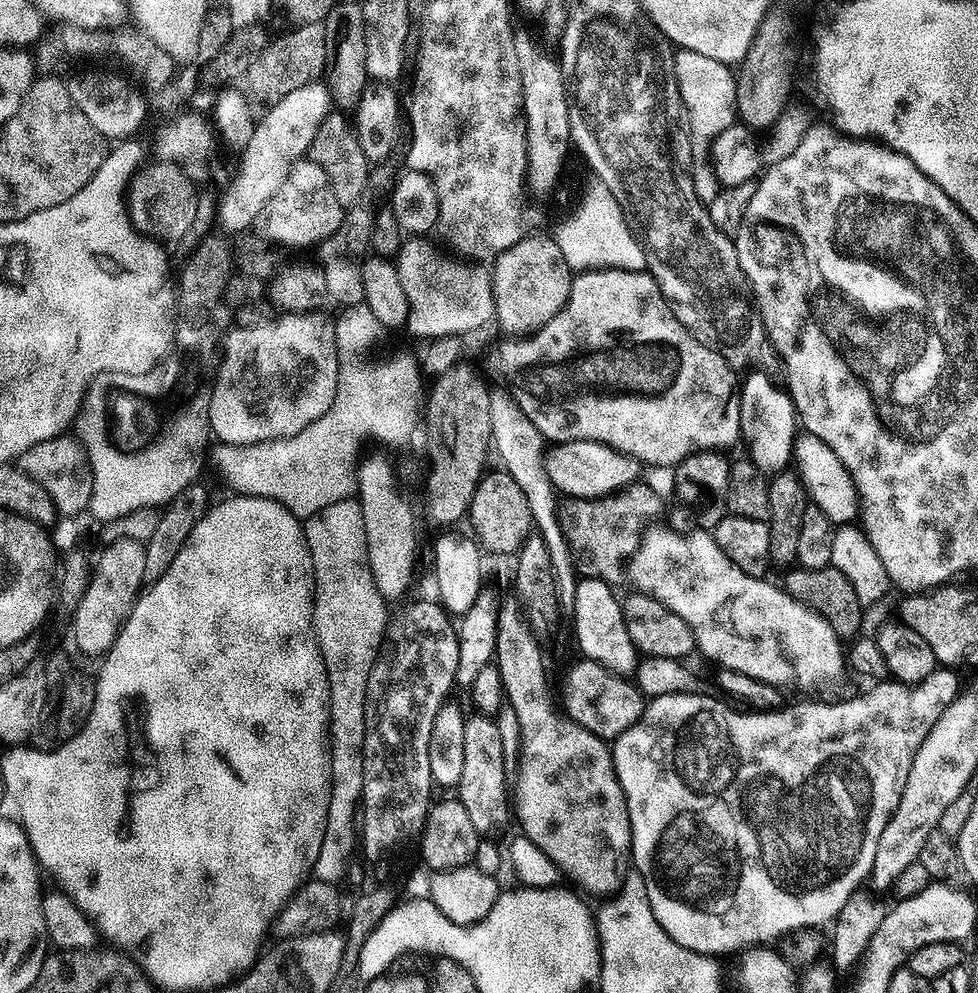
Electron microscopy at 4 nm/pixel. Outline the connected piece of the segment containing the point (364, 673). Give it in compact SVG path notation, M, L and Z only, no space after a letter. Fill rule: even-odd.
M359 499L343 500L318 510L309 520L303 521L304 537L310 546L314 595L312 598L312 625L316 641L320 643L320 653L328 675L328 757L330 758L330 806L326 814L326 834L318 854L314 869L315 879L327 884L339 885L340 879L348 872L352 851L358 848L358 805L362 794L362 754L366 738L366 682L376 657L382 651L386 639L386 629L390 619L389 605L384 595L374 586L369 572L368 551L366 550L366 526L362 523Z

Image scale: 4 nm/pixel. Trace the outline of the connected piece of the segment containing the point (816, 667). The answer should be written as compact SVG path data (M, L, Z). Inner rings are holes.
M660 524L657 528L652 526L643 529L640 543L637 545L635 552L627 561L626 576L632 579L631 587L637 592L645 592L648 596L653 596L658 602L662 602L662 606L666 606L666 610L674 610L674 614L678 614L678 618L682 618L682 622L686 622L690 626L690 630L696 639L696 648L708 660L713 660L716 664L721 664L721 669L729 672L740 672L744 676L749 676L752 680L761 680L767 684L775 684L777 686L785 686L784 684L820 684L823 680L832 680L840 671L846 668L846 652L842 647L842 641L839 636L834 634L834 630L830 630L827 622L820 617L814 610L810 610L802 602L798 602L790 593L784 591L779 583L771 584L771 579L751 576L742 570L738 570L738 566L734 566L734 562L730 562L730 558L726 558L726 554L722 554L722 550L718 546L715 535L708 530L691 530L692 532L675 532L672 528Z

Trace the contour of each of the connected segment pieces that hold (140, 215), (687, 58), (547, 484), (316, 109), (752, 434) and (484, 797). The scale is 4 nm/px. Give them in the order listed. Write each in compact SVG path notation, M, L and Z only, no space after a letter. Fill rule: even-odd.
M152 162L149 168L141 167L128 181L126 193L128 219L132 221L132 225L141 236L146 236L150 240L183 241L184 235L194 222L197 195L197 185L188 180L184 171L178 166Z
M685 48L679 49L674 55L674 74L680 83L680 103L687 111L688 108L692 111L692 117L688 120L688 128L692 131L692 185L698 198L709 202L719 194L722 187L710 159L712 140L718 138L722 130L726 130L738 120L736 76L729 65L714 62L714 58L706 58L706 54L694 54L694 50Z
M493 387L490 398L490 430L492 431L492 448L494 456L501 460L503 471L518 482L522 494L526 494L526 503L530 505L530 514L535 531L546 542L550 554L550 566L554 574L556 593L560 599L561 609L570 610L574 606L575 588L578 581L576 565L572 562L570 548L562 534L558 517L558 493L544 470L546 459L546 441L544 435L522 414L518 402L512 397L507 387Z
M313 82L300 86L286 98L275 101L264 117L255 121L253 137L243 151L239 153L240 169L236 177L228 184L224 193L220 192L218 224L231 234L244 234L255 225L258 214L278 194L278 186L286 180L286 174L292 165L308 151L314 142L314 134L318 126L322 126L322 118L333 111L334 105L328 85L324 82Z
M753 371L739 385L740 389L740 440L748 447L747 459L758 466L765 474L783 472L793 463L792 446L796 443L798 435L798 417L796 408L792 405L792 398L783 387L780 388L772 381L772 378L763 372Z
M479 714L469 715L463 731L463 771L458 785L458 798L466 806L477 834L496 832L510 820L510 772L503 762L501 735L495 719Z

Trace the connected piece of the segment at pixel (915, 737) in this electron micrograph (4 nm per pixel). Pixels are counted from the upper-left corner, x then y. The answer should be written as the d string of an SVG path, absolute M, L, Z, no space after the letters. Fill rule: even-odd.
M940 666L922 683L911 687L899 682L876 682L869 692L840 700L837 704L796 704L793 708L786 706L775 712L735 712L730 705L723 704L723 699L694 693L665 694L649 699L638 722L634 722L634 726L630 726L630 730L617 740L611 741L610 751L612 768L616 771L628 807L632 831L630 860L635 871L645 879L650 910L654 910L654 918L658 918L662 930L666 930L678 946L716 958L719 952L735 953L745 946L767 945L775 936L783 937L794 928L816 930L819 924L831 925L842 906L846 906L848 899L863 885L860 883L871 877L878 838L882 838L882 830L886 830L886 822L890 822L898 806L898 798L902 798L914 754L918 754L918 746L922 746L934 722L938 722L942 710L958 694L956 676L952 672L955 671Z

